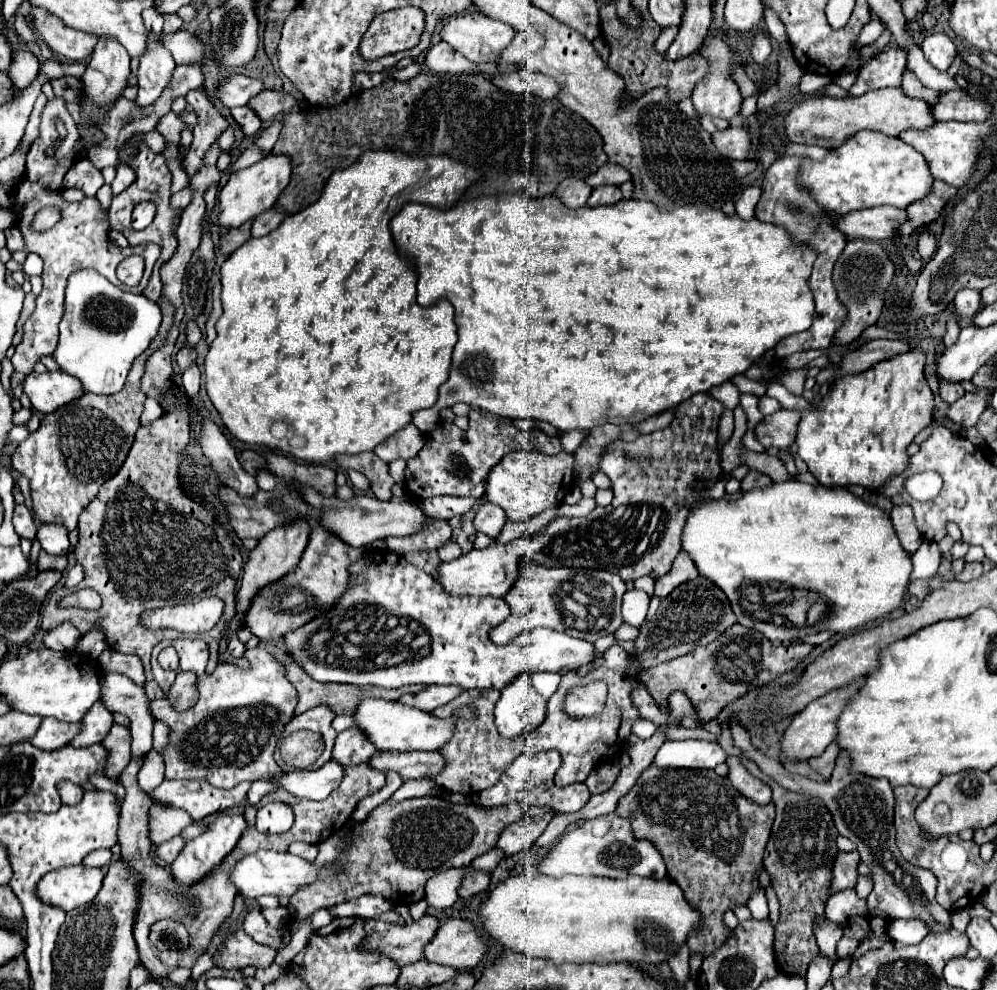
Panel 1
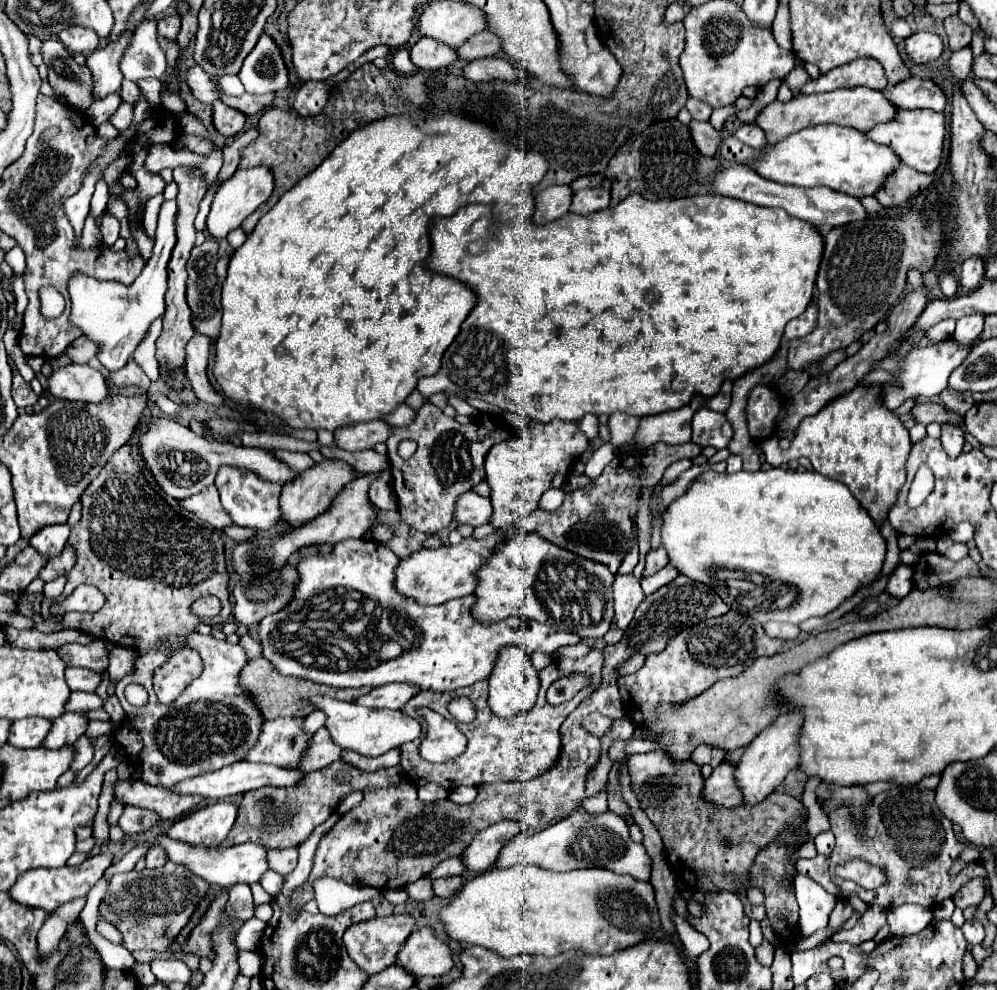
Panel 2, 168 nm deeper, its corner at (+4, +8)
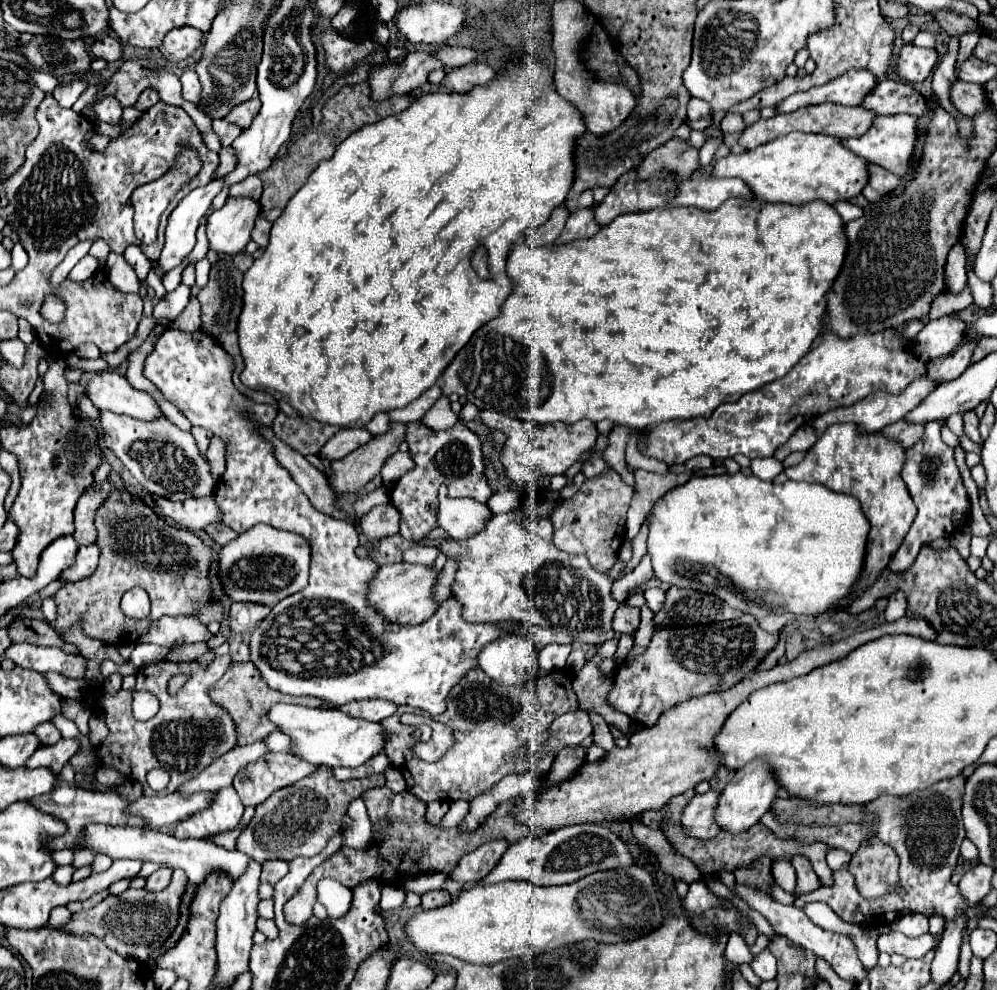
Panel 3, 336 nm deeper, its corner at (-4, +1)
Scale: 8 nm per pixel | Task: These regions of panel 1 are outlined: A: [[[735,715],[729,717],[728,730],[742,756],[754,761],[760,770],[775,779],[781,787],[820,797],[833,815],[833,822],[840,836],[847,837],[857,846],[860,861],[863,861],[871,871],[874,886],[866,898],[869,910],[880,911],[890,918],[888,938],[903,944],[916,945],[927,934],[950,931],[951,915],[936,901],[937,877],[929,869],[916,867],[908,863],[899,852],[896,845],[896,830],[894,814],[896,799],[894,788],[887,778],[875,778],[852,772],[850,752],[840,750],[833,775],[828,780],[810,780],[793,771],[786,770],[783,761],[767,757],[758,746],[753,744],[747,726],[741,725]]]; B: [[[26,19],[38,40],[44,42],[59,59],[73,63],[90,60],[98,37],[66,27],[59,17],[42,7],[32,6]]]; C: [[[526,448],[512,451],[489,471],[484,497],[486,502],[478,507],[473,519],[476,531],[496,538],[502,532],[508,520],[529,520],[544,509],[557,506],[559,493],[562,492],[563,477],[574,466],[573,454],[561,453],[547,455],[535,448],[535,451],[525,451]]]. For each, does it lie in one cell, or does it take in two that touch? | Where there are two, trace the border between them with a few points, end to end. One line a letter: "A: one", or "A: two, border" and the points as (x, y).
A: two, border (890, 920), (914, 917), (925, 925), (929, 933)
B: one
C: two, border (486, 502), (496, 503), (504, 511), (507, 520)

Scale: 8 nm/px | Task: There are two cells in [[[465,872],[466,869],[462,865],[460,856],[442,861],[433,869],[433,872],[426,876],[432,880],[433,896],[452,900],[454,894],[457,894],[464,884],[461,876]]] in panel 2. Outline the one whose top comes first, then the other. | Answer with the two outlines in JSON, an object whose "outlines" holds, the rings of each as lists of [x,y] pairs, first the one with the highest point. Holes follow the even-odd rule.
{"outlines":[[[[460,856],[451,857],[450,859],[445,859],[440,865],[437,865],[433,872],[429,873],[426,877],[429,880],[448,878],[453,876],[462,876],[466,872],[465,867],[462,865]]],[[[461,876],[434,879],[432,880],[433,896],[450,901],[463,884]]]]}

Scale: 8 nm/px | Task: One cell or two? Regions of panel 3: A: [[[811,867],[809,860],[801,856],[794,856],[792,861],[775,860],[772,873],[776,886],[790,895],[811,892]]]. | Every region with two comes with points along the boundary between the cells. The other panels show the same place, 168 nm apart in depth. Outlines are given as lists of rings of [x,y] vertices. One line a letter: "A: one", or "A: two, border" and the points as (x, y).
A: two, border (792, 861), (791, 865), (795, 873), (794, 893)

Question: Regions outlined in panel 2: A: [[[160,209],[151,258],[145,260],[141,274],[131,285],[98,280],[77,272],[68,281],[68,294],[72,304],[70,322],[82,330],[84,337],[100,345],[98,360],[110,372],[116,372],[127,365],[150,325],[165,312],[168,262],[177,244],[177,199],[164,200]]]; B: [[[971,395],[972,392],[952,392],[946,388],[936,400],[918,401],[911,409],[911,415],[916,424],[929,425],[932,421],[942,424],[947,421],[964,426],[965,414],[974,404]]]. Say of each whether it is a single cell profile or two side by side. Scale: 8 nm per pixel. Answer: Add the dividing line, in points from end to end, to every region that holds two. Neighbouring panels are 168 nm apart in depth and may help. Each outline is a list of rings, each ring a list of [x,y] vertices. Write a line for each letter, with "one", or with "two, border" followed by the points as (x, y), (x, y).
A: one
B: two, border (936, 400), (954, 414), (963, 418)

